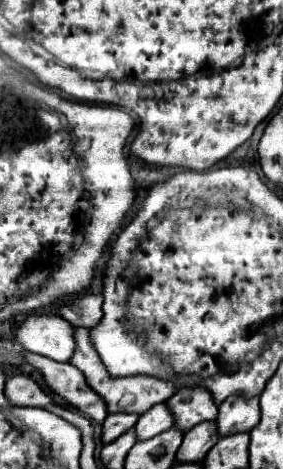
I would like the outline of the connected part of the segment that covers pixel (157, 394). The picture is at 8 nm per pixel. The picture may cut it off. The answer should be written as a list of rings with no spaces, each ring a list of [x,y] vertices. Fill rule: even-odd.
[[[75,327],[75,341],[77,341],[77,347],[75,347],[75,355],[73,359],[69,361],[71,365],[75,365],[77,369],[83,371],[87,383],[91,385],[91,389],[95,393],[99,393],[107,407],[109,407],[109,413],[145,413],[147,409],[151,409],[153,405],[157,403],[165,403],[169,397],[173,397],[173,393],[177,391],[177,387],[169,381],[163,381],[163,379],[153,379],[151,375],[129,375],[129,377],[121,377],[121,379],[113,379],[107,371],[105,371],[105,365],[101,363],[93,343],[91,343],[91,335],[89,335],[89,329],[85,327]]]

